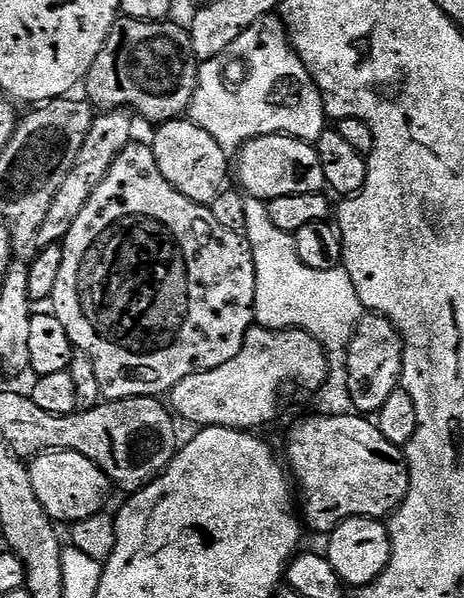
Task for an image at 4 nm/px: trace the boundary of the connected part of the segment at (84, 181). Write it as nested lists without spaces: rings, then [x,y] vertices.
[[[128,110],[101,111],[96,116],[87,133],[87,141],[83,141],[83,149],[79,149],[79,157],[75,157],[75,165],[71,165],[71,173],[67,173],[63,185],[59,185],[55,201],[51,209],[47,209],[47,217],[43,217],[43,225],[35,233],[32,246],[40,249],[52,243],[61,243],[65,235],[71,229],[75,217],[79,217],[79,212],[83,205],[91,197],[91,193],[107,177],[115,157],[123,151],[128,143],[134,142],[133,135],[134,116]]]

